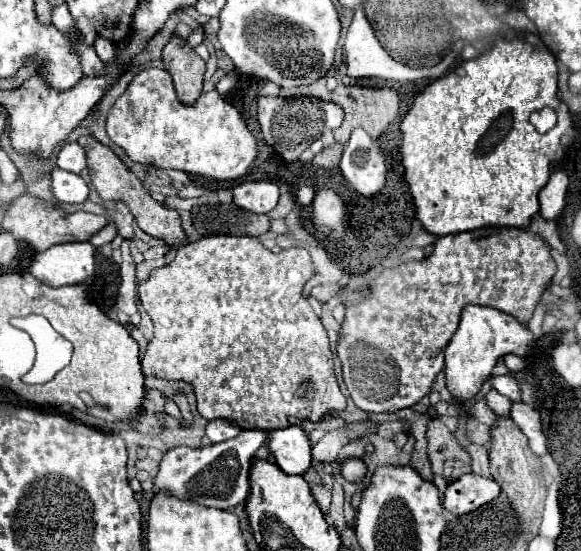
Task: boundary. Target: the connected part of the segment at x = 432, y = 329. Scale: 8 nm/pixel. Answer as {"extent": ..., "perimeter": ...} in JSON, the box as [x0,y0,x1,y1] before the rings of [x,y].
{"extent":[337,228,557,414],"perimeter":[[[483,228],[467,234],[447,234],[435,242],[433,254],[425,260],[411,260],[395,268],[385,268],[367,284],[365,300],[347,306],[341,324],[341,340],[337,342],[343,380],[355,406],[367,414],[389,414],[419,402],[429,394],[435,376],[443,370],[443,350],[455,334],[465,306],[489,306],[511,314],[527,326],[555,272],[557,266],[549,242],[539,234],[519,228]]]}

